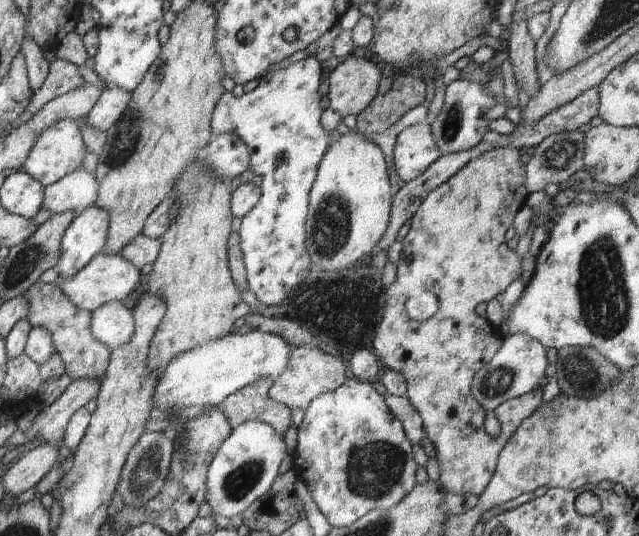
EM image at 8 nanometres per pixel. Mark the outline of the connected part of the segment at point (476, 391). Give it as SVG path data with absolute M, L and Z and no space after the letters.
M526 334L505 335L502 348L474 374L472 396L485 408L495 410L498 405L511 398L522 396L540 387L540 380L548 376L546 349L538 340Z

